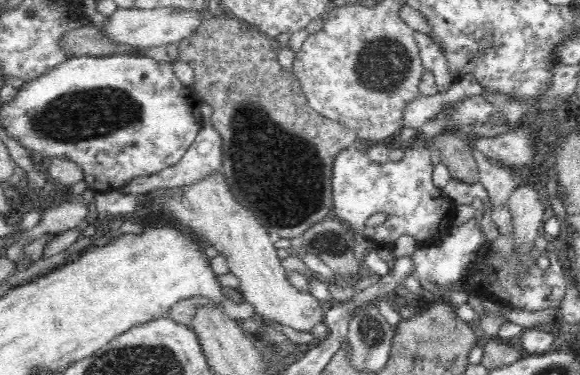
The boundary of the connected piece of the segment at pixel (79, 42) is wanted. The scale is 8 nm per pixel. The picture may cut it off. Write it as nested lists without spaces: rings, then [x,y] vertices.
[[[94,25],[77,27],[77,29],[63,33],[59,37],[59,46],[69,57],[103,57],[115,53],[129,53],[129,51],[139,55],[140,51],[140,49],[111,42],[107,36],[101,36]]]

